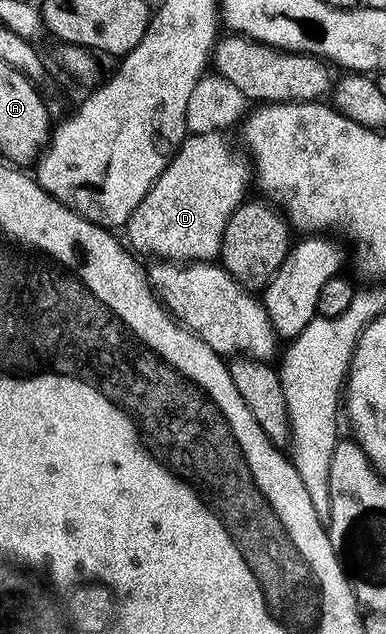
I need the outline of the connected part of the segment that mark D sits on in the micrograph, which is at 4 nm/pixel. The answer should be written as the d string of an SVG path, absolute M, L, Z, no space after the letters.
M219 130L198 132L189 134L179 144L178 150L165 165L164 172L153 181L146 197L142 197L127 221L126 243L137 256L153 255L151 258L156 261L183 264L206 263L219 256L226 221L245 198L244 186L250 183L250 167L245 156L239 150L232 151L231 145L222 136Z

